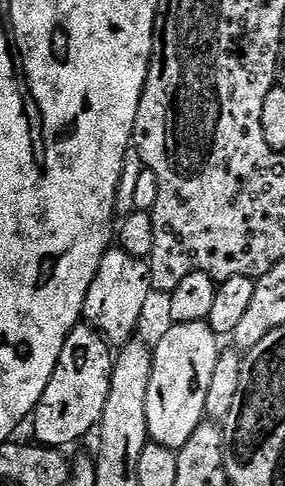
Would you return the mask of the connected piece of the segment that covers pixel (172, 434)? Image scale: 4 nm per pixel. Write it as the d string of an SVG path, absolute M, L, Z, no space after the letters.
M205 321L174 324L153 350L154 370L146 400L148 437L155 445L177 451L192 439L192 431L206 417L208 387L220 352L220 338Z

